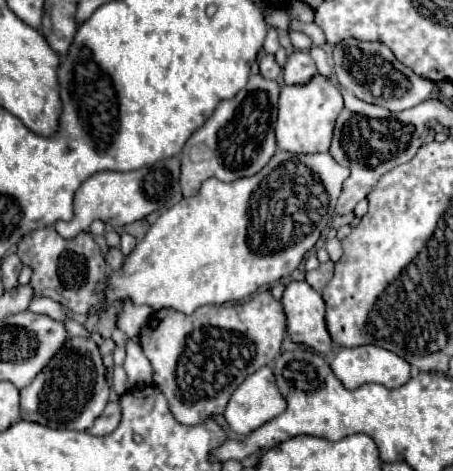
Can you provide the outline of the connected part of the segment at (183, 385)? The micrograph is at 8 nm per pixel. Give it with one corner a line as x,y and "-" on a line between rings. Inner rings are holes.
266,290
238,306
202,306
194,314
174,312
172,308
160,310
140,332
140,344
154,368
154,384
166,392
176,420
200,424
206,416
222,414
234,388
280,354
284,336
282,302

